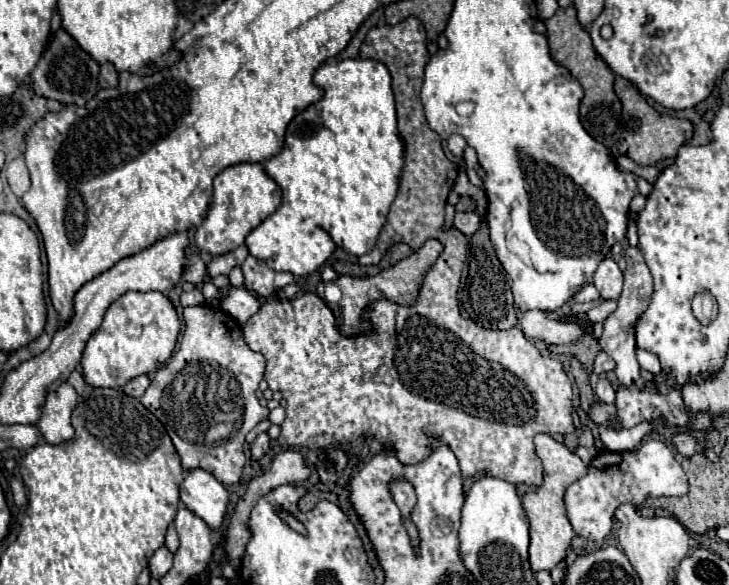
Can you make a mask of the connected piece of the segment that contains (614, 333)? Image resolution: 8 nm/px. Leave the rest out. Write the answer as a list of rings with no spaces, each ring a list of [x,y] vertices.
[[[627,247],[625,249],[625,259],[627,259],[627,269],[625,269],[623,293],[617,301],[617,309],[603,321],[605,329],[603,329],[603,335],[599,339],[599,345],[617,363],[615,369],[613,369],[613,373],[617,377],[617,383],[621,387],[631,387],[639,379],[639,363],[637,363],[637,357],[635,357],[633,327],[635,327],[637,319],[645,313],[645,307],[649,305],[649,299],[653,295],[653,277],[649,273],[649,267],[647,267],[639,247]]]

